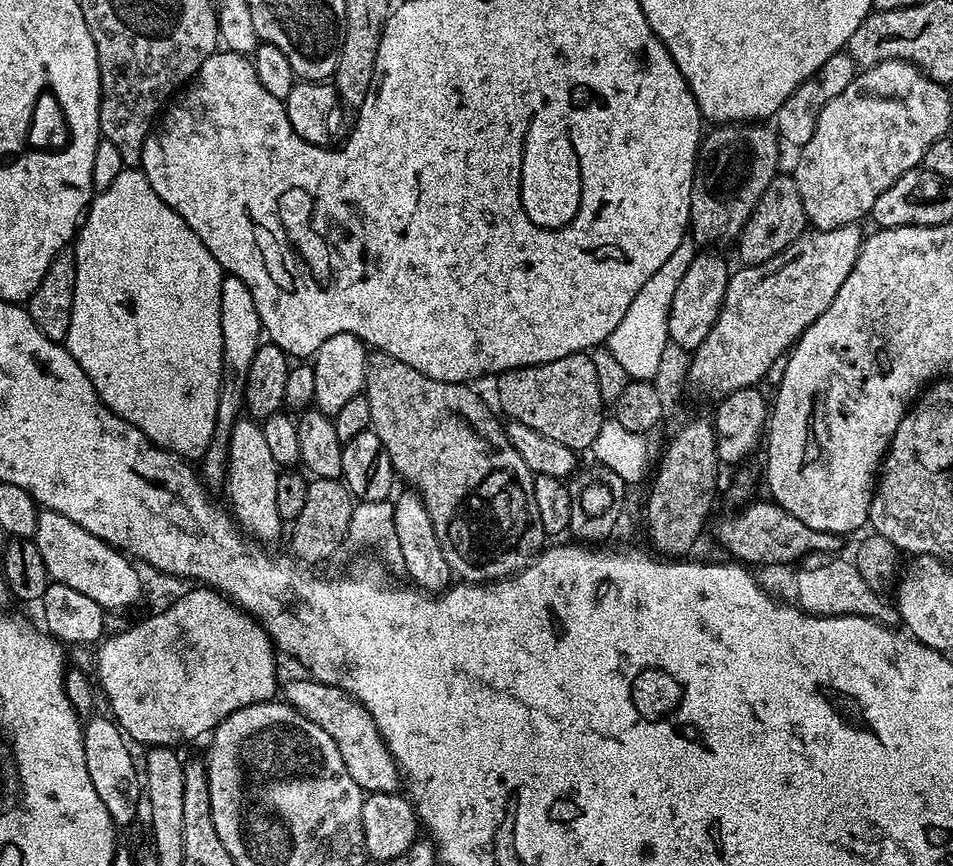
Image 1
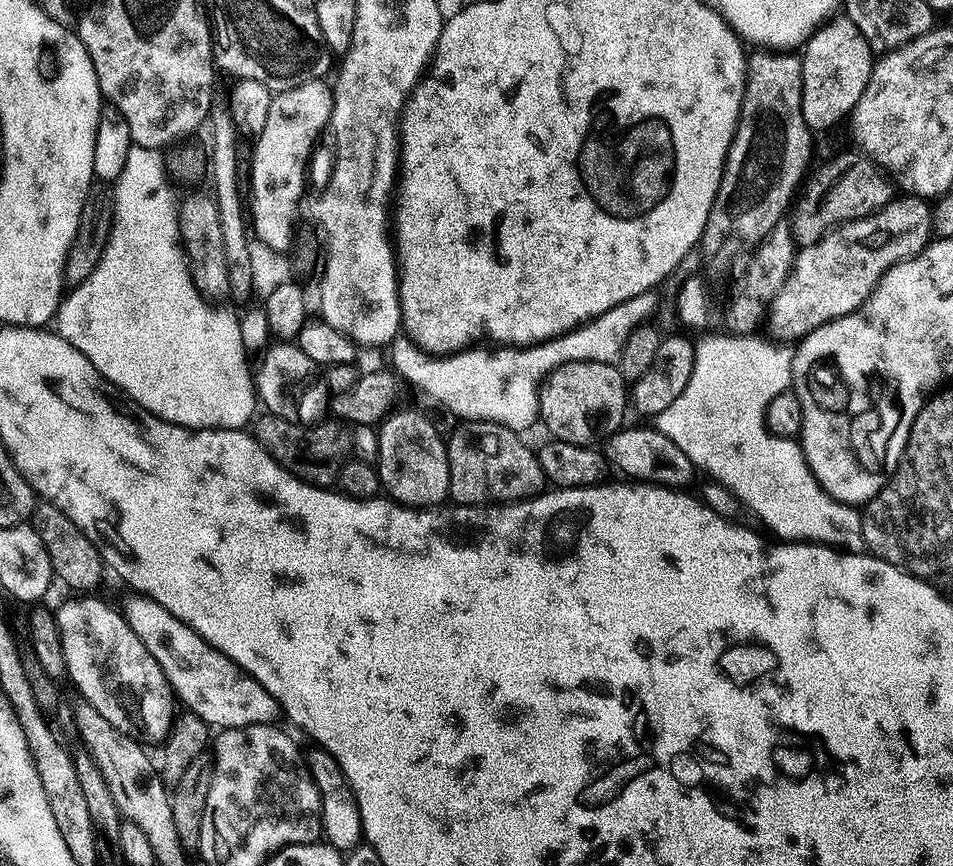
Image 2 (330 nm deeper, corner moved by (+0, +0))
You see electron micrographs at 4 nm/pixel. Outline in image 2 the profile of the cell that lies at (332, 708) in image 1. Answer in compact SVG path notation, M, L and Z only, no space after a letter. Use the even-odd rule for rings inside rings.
M128 594L122 611L124 621L134 634L138 634L142 646L150 650L158 666L162 666L179 703L187 711L193 712L216 730L277 723L276 716L279 717L281 711L276 699L229 656L206 643L194 629L186 626L186 622L174 618L166 606L148 596Z

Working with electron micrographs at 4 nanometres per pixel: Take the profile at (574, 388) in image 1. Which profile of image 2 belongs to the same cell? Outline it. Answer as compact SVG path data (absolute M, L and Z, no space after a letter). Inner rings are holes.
M566 362L548 373L543 384L538 388L539 419L552 431L551 435L557 440L565 440L576 445L591 445L594 441L603 441L620 431L624 420L624 407L630 404L630 392L626 387L623 375L616 364L602 362Z

